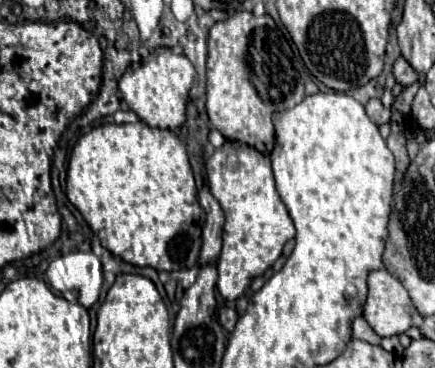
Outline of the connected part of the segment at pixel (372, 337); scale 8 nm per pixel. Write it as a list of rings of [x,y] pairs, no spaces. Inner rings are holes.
[[[357,317],[353,321],[353,339],[361,339],[361,341],[367,341],[371,345],[379,345],[381,343],[381,337],[369,327],[369,323],[363,319],[363,317]]]

